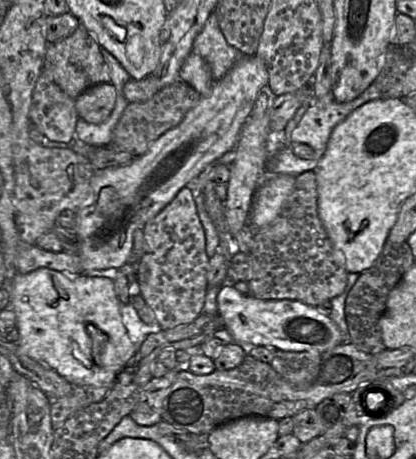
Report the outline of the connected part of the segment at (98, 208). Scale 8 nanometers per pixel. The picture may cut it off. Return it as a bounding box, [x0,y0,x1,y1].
[75,56,269,272]

